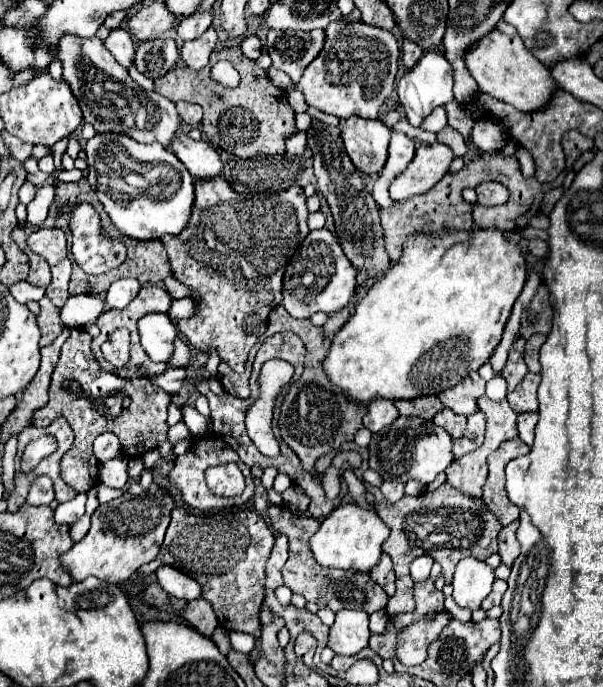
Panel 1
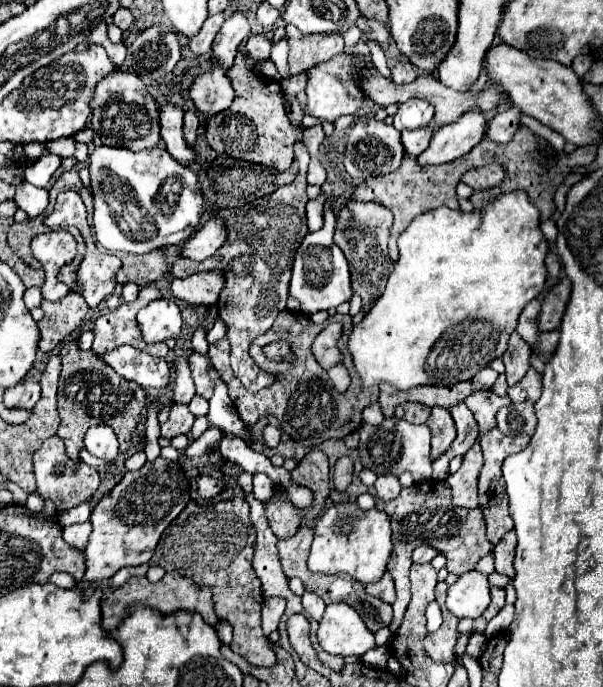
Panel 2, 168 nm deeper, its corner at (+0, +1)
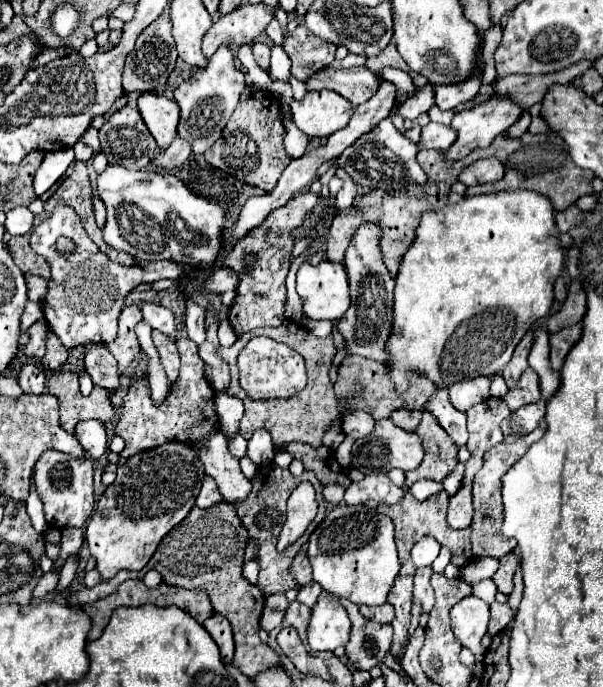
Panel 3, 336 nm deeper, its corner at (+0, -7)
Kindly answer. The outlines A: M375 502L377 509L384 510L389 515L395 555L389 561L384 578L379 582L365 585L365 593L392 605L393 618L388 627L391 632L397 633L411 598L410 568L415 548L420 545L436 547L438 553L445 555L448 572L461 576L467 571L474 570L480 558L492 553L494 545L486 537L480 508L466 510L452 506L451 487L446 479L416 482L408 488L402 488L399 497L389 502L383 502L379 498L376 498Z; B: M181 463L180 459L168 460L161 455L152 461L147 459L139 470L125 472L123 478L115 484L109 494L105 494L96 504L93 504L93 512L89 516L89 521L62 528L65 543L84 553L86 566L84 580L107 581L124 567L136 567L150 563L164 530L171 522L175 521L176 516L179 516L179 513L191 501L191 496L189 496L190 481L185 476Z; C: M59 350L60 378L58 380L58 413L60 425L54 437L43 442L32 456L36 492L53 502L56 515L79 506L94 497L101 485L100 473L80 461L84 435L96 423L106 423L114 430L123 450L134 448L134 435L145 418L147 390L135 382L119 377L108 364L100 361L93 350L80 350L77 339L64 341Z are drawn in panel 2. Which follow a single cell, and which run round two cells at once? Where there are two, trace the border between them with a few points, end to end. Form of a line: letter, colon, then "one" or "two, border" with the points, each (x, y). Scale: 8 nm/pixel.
A: two, border (386, 572), (394, 585), (395, 599), (392, 604)
B: two, border (90, 521), (91, 531), (83, 550), (84, 552)
C: two, border (56, 434), (63, 442), (66, 453), (75, 462), (79, 461)

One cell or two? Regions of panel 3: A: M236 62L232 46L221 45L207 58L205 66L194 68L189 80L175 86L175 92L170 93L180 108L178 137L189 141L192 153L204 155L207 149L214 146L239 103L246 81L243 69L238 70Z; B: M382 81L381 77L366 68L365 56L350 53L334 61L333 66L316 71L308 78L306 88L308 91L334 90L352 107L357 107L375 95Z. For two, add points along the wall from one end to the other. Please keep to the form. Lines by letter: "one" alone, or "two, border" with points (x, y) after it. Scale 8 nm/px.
A: one
B: two, border (333, 66), (347, 68), (362, 65), (365, 67)

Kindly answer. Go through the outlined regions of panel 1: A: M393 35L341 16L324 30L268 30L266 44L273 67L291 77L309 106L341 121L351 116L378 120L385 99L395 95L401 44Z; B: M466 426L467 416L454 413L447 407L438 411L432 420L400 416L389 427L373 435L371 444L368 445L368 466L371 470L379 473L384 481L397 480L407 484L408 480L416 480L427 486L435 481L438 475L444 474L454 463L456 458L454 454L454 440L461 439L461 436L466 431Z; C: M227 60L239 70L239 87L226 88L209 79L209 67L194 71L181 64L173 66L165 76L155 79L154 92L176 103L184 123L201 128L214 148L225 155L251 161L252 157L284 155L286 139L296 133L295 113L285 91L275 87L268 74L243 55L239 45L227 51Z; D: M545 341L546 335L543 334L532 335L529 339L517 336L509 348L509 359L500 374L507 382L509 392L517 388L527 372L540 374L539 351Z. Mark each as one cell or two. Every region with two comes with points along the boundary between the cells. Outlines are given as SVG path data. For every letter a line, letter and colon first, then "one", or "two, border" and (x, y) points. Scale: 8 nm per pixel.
A: two, border (324, 30), (321, 49), (306, 65), (296, 84)
B: two, border (432, 419), (443, 428), (454, 439)
C: two, border (176, 103), (179, 100), (197, 103), (203, 112), (201, 127)
D: two, border (526, 339), (523, 348), (523, 361), (528, 371)

